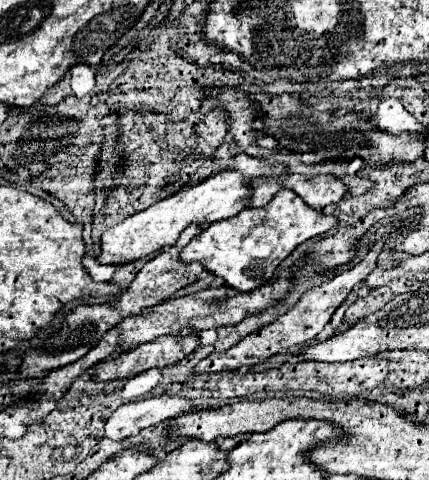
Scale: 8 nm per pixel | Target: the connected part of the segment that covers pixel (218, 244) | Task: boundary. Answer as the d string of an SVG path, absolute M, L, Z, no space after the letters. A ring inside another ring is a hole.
M280 190L264 208L244 208L234 218L220 220L204 228L180 252L184 262L200 262L208 272L220 276L226 286L240 292L252 292L270 282L278 264L302 242L332 230L338 224L336 216L324 216L312 210L296 192Z

